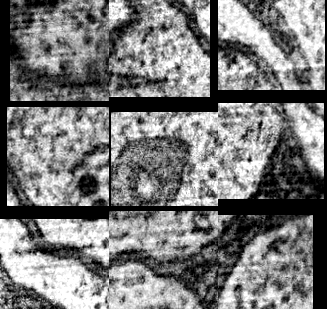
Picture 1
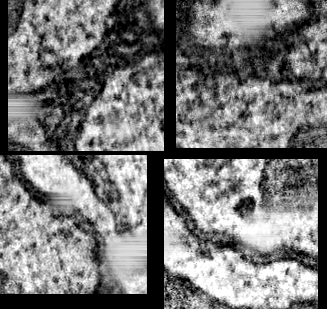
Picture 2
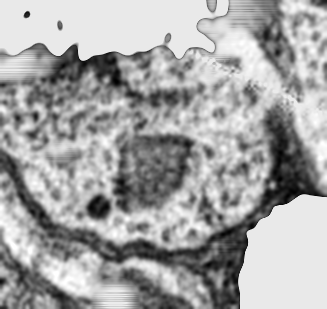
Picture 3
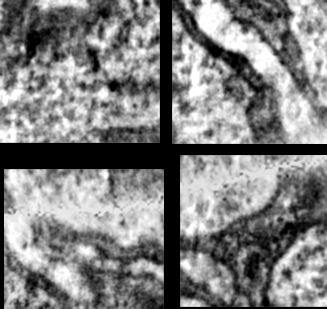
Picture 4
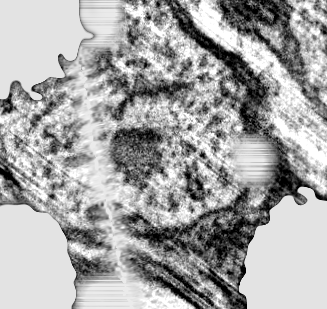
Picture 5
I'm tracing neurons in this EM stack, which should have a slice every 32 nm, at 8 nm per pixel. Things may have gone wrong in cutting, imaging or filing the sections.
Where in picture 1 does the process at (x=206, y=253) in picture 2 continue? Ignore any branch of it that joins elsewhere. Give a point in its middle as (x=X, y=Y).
(x=133, y=289)

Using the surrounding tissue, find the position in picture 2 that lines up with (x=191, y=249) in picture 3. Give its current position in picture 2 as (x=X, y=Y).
(x=27, y=87)

